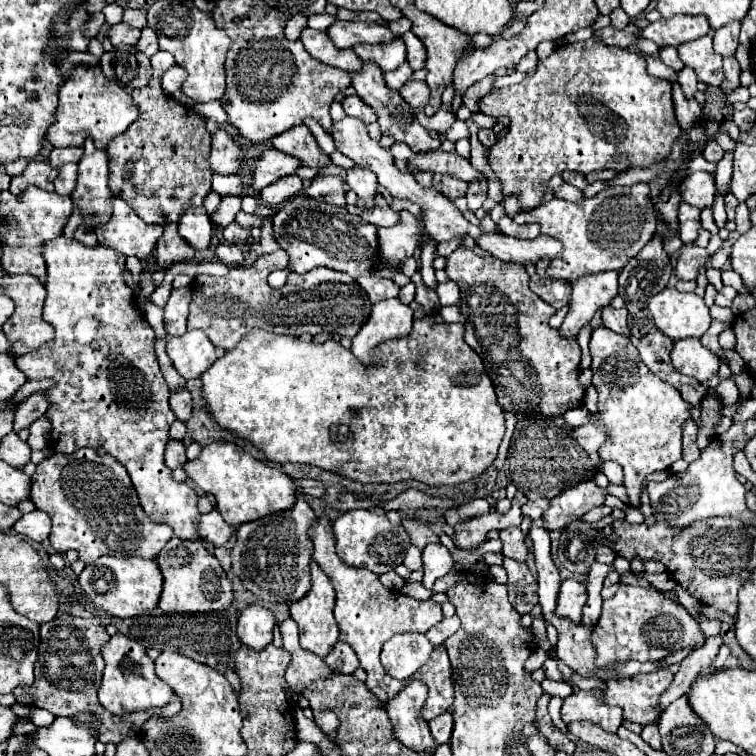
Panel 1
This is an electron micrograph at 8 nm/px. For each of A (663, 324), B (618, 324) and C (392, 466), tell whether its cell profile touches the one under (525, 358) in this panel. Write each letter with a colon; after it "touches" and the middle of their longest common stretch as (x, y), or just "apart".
A: apart
B: apart
C: touches (484, 366)

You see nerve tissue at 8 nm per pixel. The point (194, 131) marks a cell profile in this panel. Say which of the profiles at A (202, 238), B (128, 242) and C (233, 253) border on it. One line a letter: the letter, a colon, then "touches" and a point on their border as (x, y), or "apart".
A: touches (185, 210)
B: touches (135, 212)
C: apart

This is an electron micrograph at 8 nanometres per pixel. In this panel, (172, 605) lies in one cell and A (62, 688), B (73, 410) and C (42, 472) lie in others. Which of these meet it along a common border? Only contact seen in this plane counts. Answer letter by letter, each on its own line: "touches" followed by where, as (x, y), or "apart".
A: apart
B: touches (185, 539)
C: touches (163, 546)

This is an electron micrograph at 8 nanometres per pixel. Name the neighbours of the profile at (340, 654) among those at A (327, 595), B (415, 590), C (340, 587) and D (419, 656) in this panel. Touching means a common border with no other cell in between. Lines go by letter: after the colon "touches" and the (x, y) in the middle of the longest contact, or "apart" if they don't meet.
A: touches (331, 649)
B: apart
C: touches (352, 649)
D: apart

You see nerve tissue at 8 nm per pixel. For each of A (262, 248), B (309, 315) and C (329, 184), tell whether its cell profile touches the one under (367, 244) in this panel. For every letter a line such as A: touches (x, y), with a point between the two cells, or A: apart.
A: touches (273, 233)
B: touches (328, 268)
C: touches (324, 201)

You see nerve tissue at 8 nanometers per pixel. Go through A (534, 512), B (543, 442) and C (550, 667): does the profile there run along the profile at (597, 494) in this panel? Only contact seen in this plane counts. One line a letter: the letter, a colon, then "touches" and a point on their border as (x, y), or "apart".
A: touches (547, 509)
B: touches (571, 486)
C: apart

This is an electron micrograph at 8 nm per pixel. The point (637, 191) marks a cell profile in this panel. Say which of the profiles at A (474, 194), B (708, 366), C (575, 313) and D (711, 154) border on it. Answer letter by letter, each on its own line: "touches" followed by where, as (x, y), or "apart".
A: apart
B: apart
C: touches (595, 273)
D: apart

